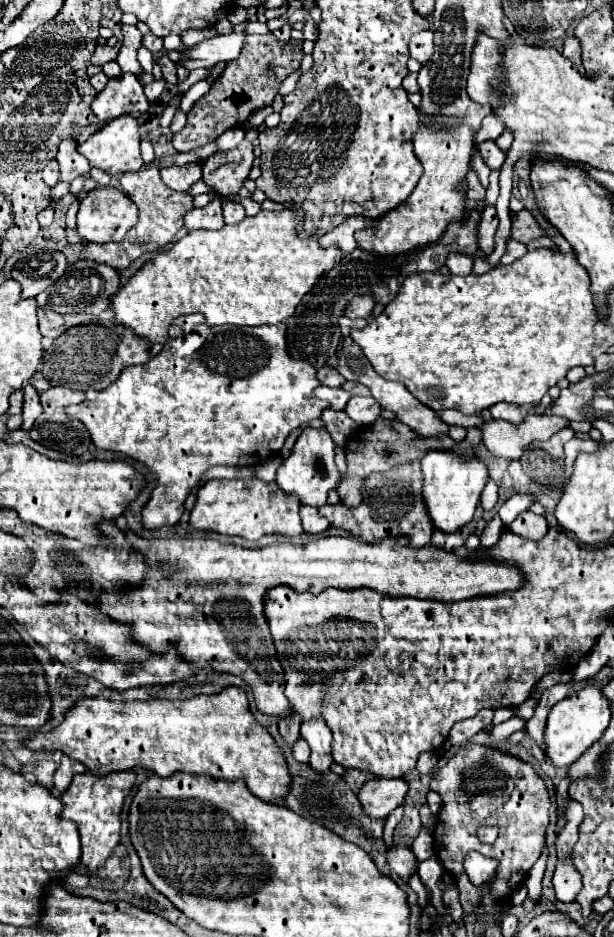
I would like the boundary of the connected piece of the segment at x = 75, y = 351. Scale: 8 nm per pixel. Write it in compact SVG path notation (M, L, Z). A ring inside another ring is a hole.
M91 321L89 325L75 325L75 329L67 329L67 333L59 335L51 349L43 353L41 373L51 385L63 385L77 391L87 389L107 389L117 381L119 373L129 365L141 365L151 359L151 345L143 341L143 337L135 337L125 325L119 321Z

